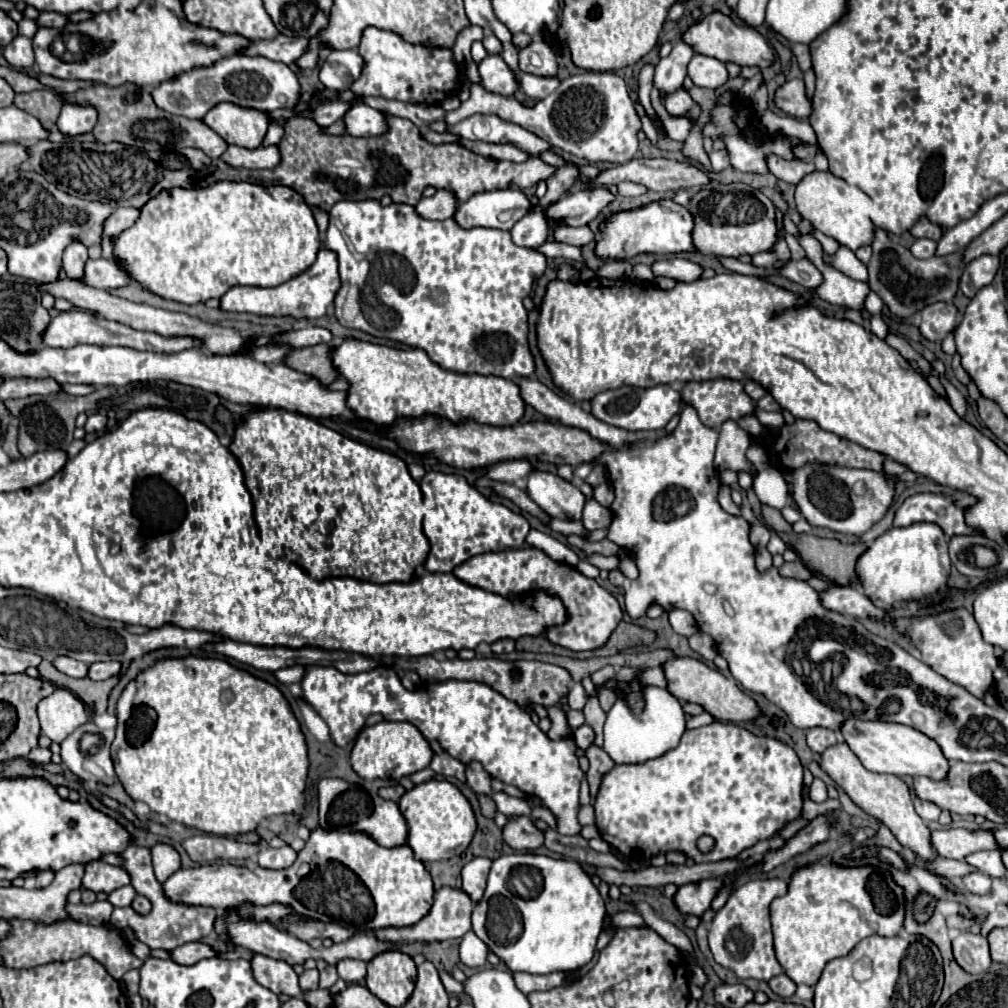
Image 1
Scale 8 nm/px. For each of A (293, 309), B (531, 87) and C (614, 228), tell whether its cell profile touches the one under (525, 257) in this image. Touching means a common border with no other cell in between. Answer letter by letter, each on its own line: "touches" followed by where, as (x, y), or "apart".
A: touches (331, 249)
B: apart
C: apart

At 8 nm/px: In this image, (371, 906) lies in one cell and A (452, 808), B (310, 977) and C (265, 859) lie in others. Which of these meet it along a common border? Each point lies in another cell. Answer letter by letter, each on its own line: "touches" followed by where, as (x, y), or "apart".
A: touches (414, 855)
B: apart
C: touches (276, 869)

